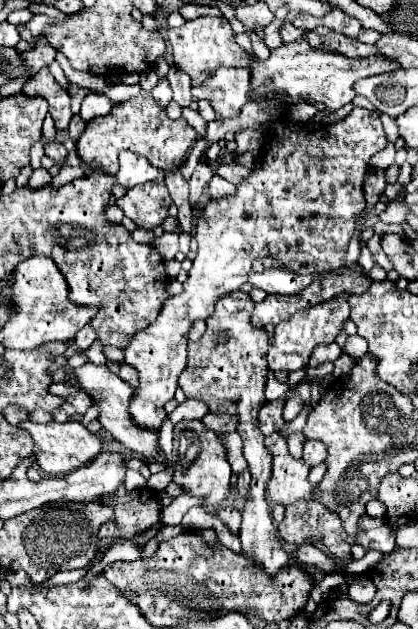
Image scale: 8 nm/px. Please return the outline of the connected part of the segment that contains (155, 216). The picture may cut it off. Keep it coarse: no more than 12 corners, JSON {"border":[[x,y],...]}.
{"border":[[164,182],[128,188],[116,206],[146,230],[164,222]]}

